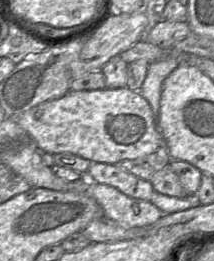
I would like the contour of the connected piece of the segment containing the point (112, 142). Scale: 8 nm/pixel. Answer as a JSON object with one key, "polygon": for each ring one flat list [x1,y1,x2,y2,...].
{"polygon":[[127,87,69,90,54,100,40,103,16,117,40,152,72,153,91,162,116,164,155,152,163,137,156,117,139,91]]}

